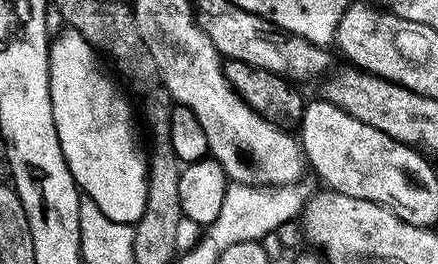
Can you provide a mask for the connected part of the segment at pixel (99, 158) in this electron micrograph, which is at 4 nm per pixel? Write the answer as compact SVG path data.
M62 29L57 32L50 44L50 96L52 97L52 117L56 125L56 133L60 137L60 149L64 153L64 157L68 161L68 169L72 173L72 177L78 183L78 190L85 198L96 201L96 205L100 205L100 213L104 213L104 217L112 217L112 221L120 221L121 223L135 224L144 213L144 205L148 197L148 189L150 188L150 169L148 166L148 155L138 144L138 135L134 132L134 115L130 112L130 103L122 96L123 88L110 80L111 72L102 68L103 60L100 58L99 52L94 50L86 38L79 31L71 31Z

